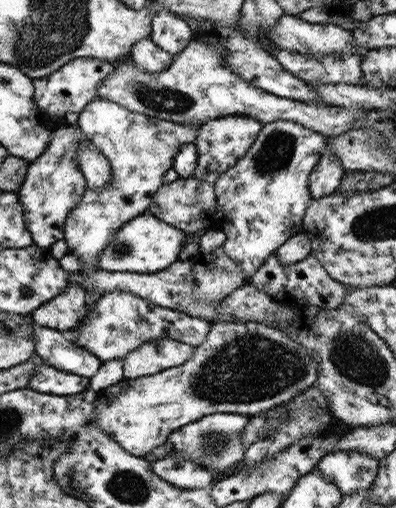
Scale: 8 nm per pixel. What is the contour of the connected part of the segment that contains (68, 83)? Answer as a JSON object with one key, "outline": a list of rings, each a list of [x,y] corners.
{"outline":[[[78,58],[66,63],[59,70],[49,76],[34,80],[35,99],[40,108],[50,116],[56,116],[59,122],[67,125],[76,125],[80,112],[97,97],[97,89],[101,83],[113,75],[114,66],[97,58]]]}

